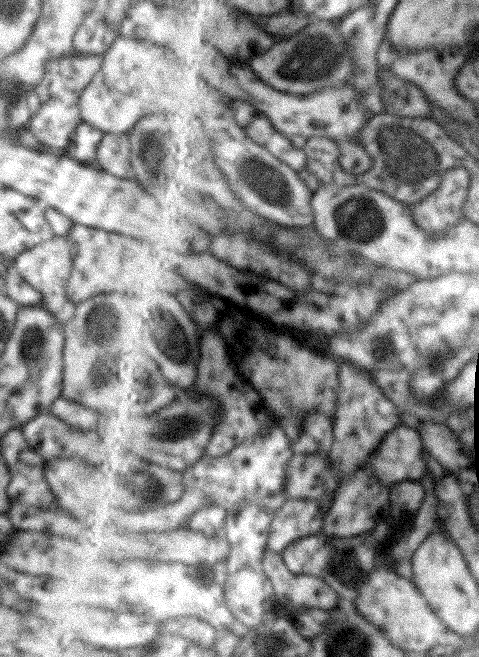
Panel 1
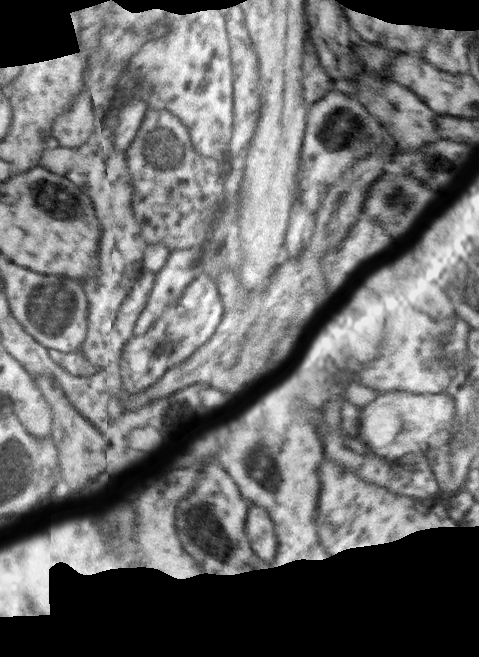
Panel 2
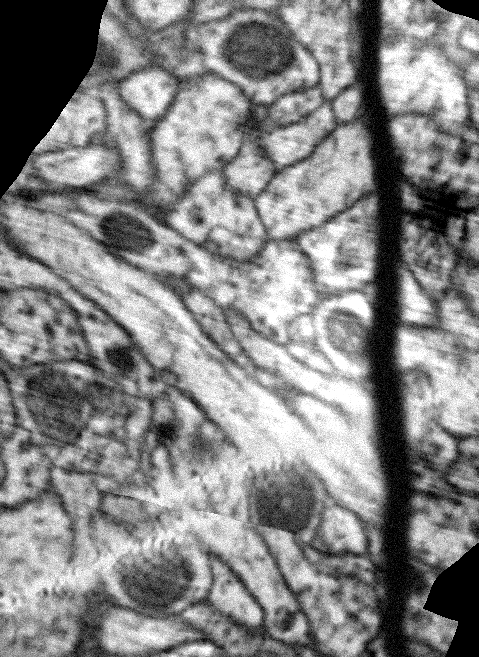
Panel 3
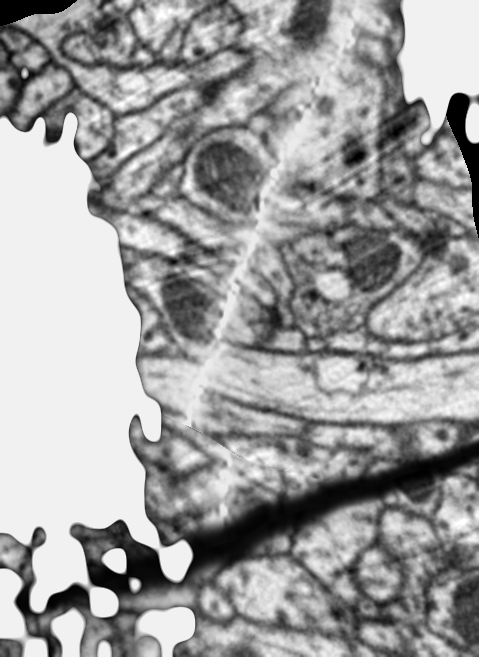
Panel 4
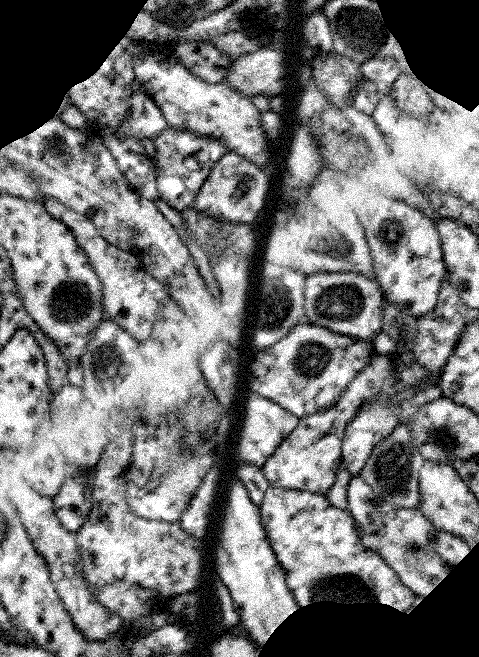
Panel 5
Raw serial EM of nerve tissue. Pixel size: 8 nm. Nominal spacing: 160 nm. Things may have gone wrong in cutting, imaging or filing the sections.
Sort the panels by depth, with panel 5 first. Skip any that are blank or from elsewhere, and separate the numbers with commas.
5, 1, 3, 4, 2

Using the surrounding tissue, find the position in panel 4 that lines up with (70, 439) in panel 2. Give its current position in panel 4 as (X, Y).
(94, 206)

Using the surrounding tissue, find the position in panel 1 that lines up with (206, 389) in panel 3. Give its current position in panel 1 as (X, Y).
(267, 231)

